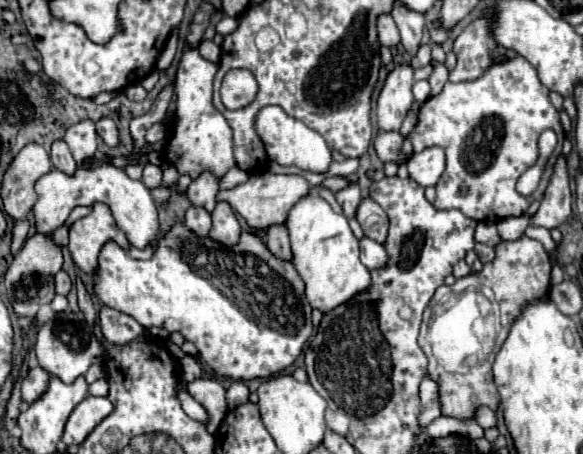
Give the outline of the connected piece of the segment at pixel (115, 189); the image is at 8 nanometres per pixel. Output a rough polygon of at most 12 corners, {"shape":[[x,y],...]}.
{"shape":[[102,156],[36,182],[38,232],[104,202],[134,248],[158,242],[154,198]]}

